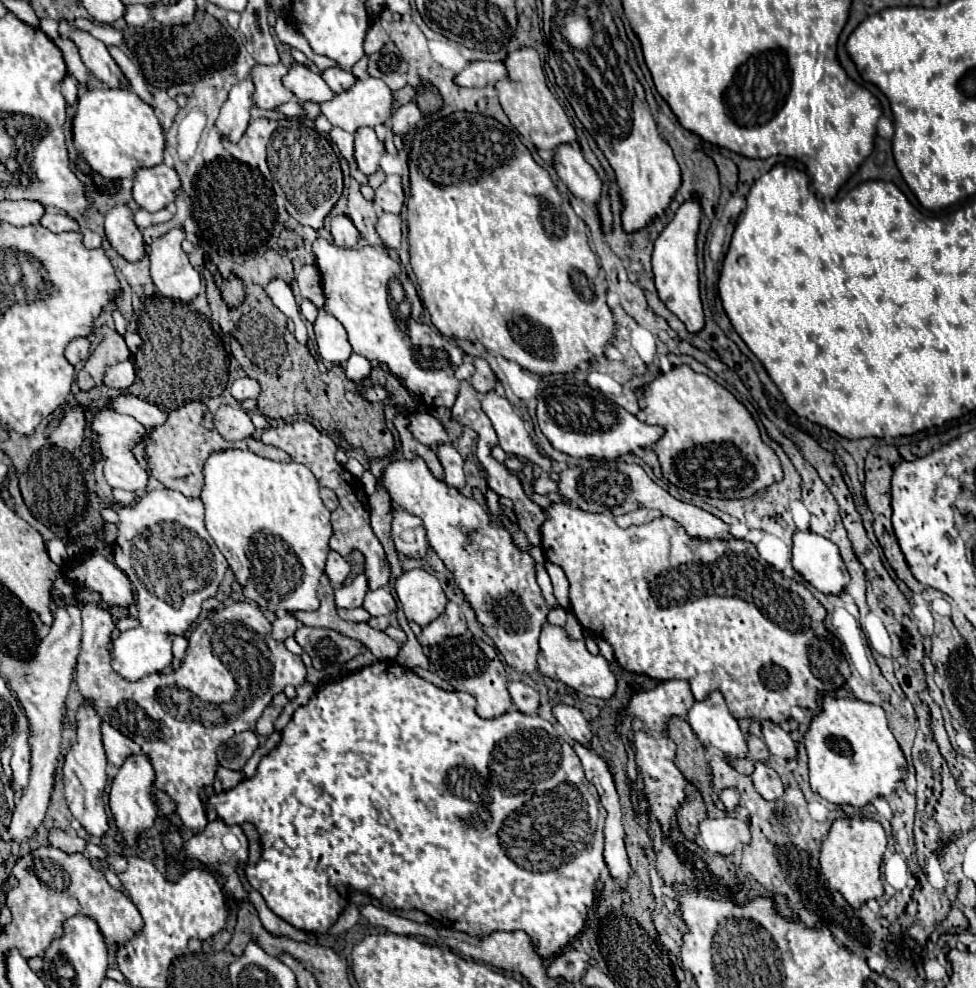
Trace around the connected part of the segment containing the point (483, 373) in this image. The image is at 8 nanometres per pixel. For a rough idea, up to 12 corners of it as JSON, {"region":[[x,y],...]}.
{"region":[[475,359],[469,383],[481,395],[493,391],[497,377],[485,359]]}

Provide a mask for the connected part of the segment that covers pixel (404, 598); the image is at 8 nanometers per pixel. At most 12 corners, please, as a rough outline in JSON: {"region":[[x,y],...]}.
{"region":[[405,571],[395,583],[407,619],[421,627],[445,611],[437,577]]}

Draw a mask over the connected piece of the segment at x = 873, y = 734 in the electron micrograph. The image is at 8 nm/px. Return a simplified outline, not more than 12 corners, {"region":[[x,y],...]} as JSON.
{"region":[[825,697],[811,789],[865,807],[907,779],[885,711]]}

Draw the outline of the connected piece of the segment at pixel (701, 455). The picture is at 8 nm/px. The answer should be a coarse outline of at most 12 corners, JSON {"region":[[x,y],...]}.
{"region":[[681,365],[649,383],[663,477],[745,499],[783,479],[747,407]]}

